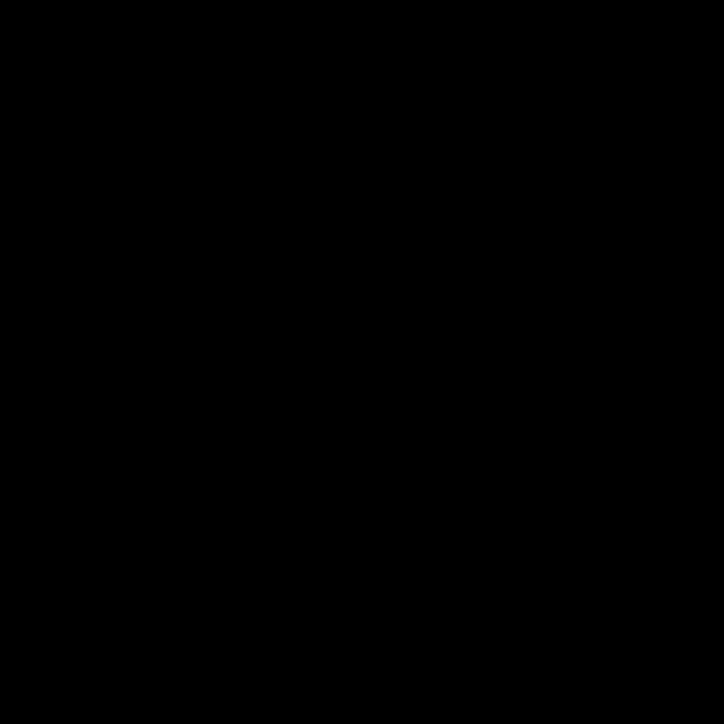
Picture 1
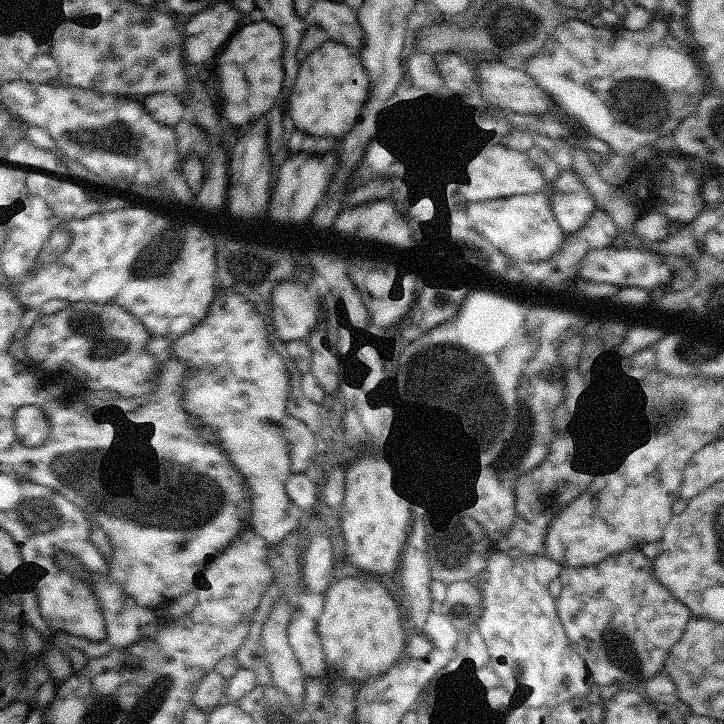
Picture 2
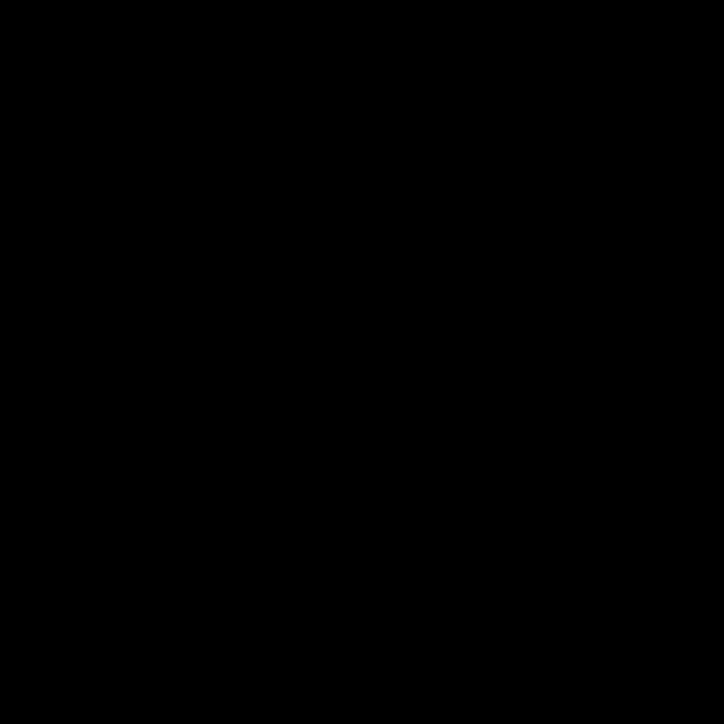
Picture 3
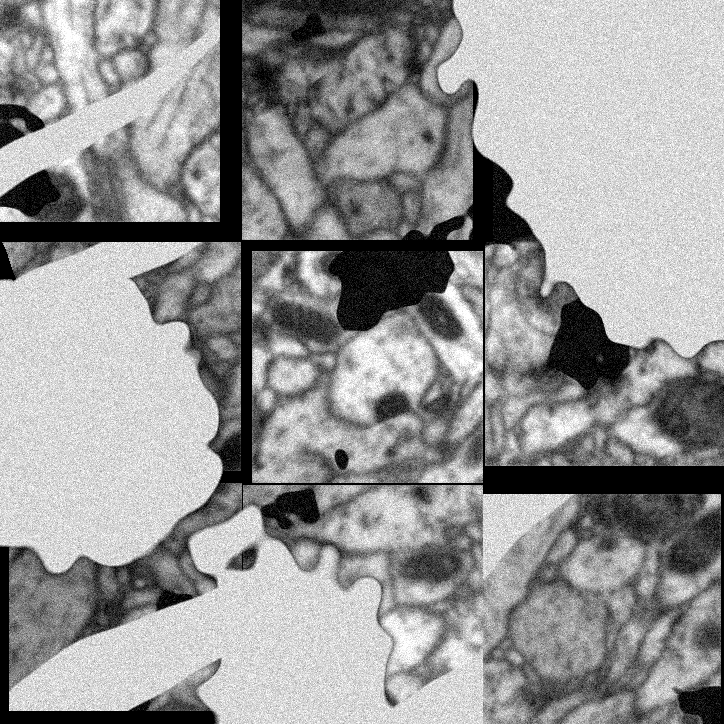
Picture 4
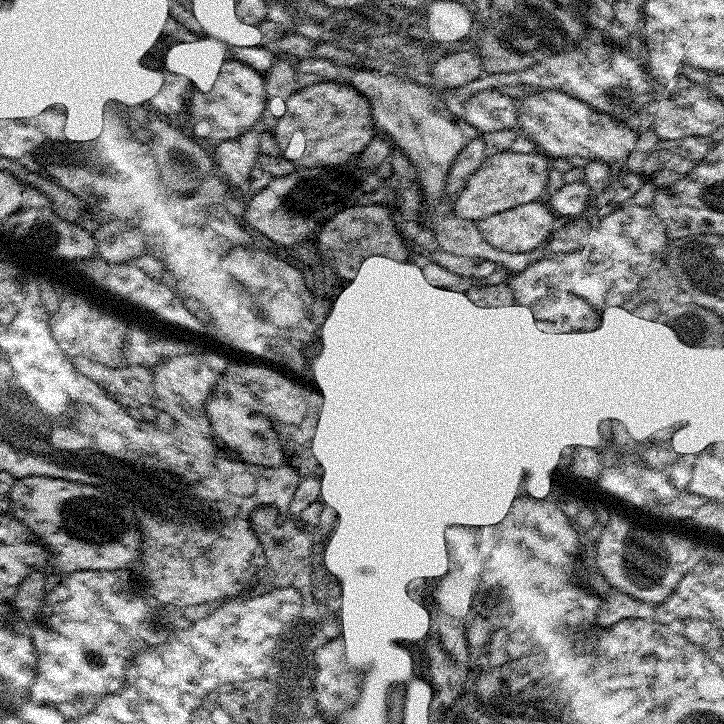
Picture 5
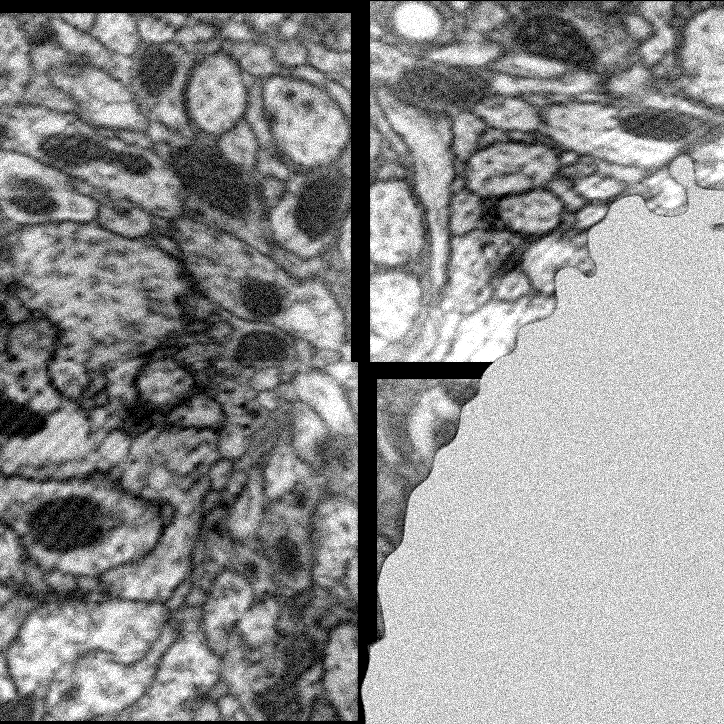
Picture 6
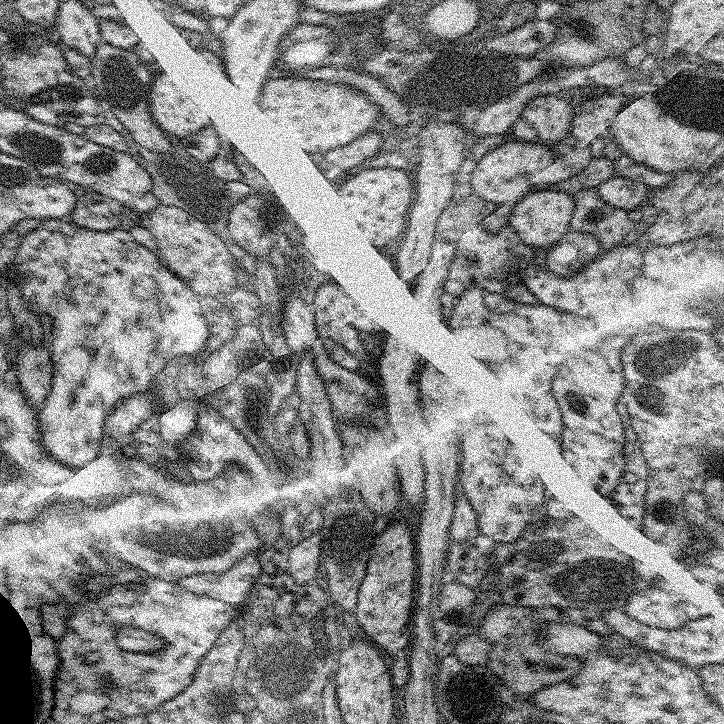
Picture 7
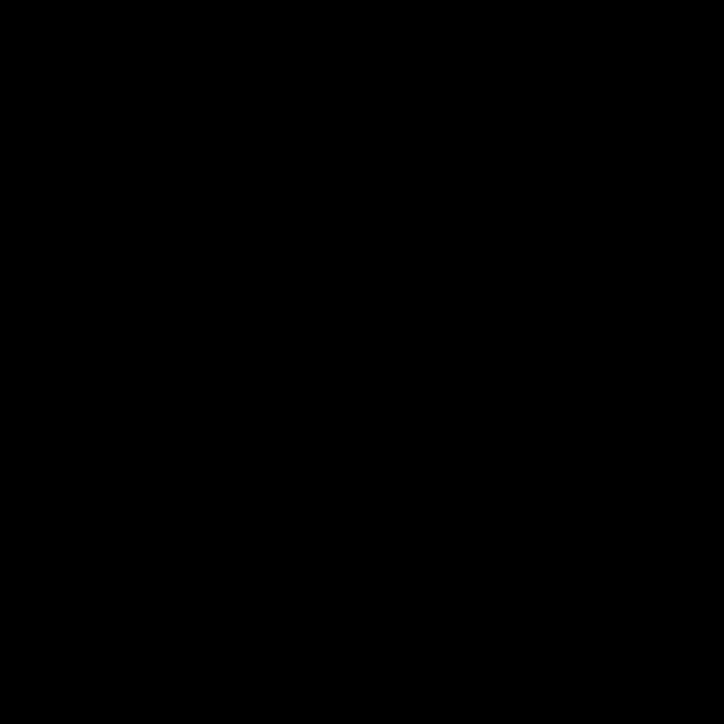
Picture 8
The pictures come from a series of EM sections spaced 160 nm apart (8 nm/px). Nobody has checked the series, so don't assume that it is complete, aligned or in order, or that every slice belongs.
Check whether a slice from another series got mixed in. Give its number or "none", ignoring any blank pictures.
4

